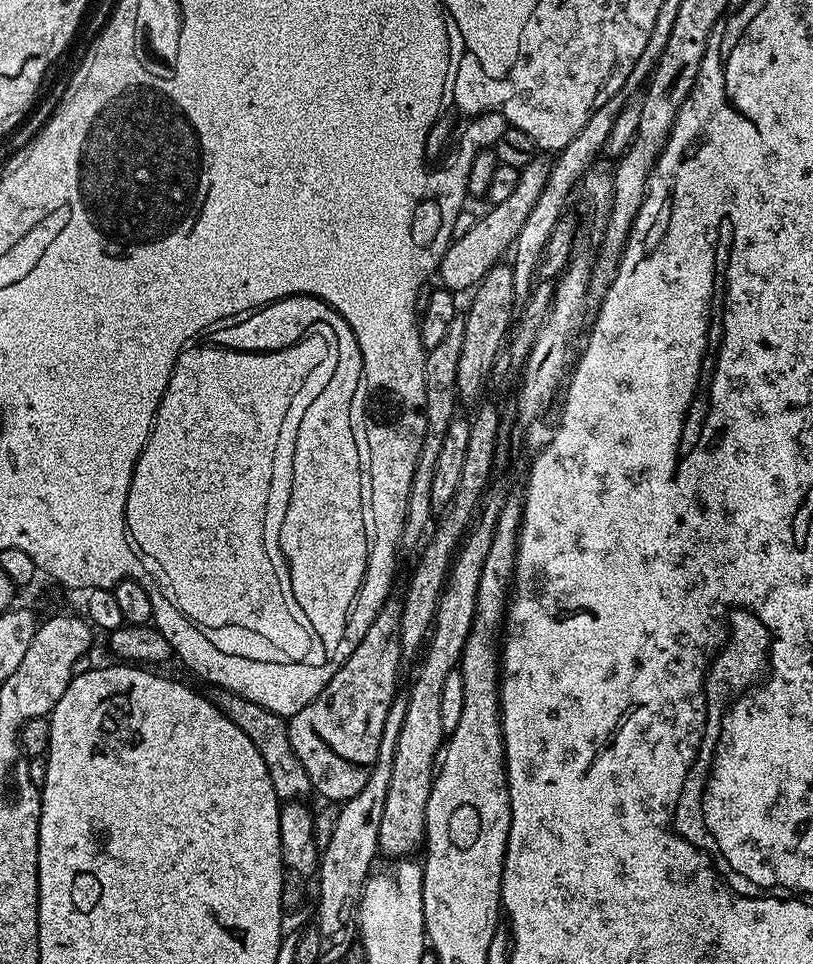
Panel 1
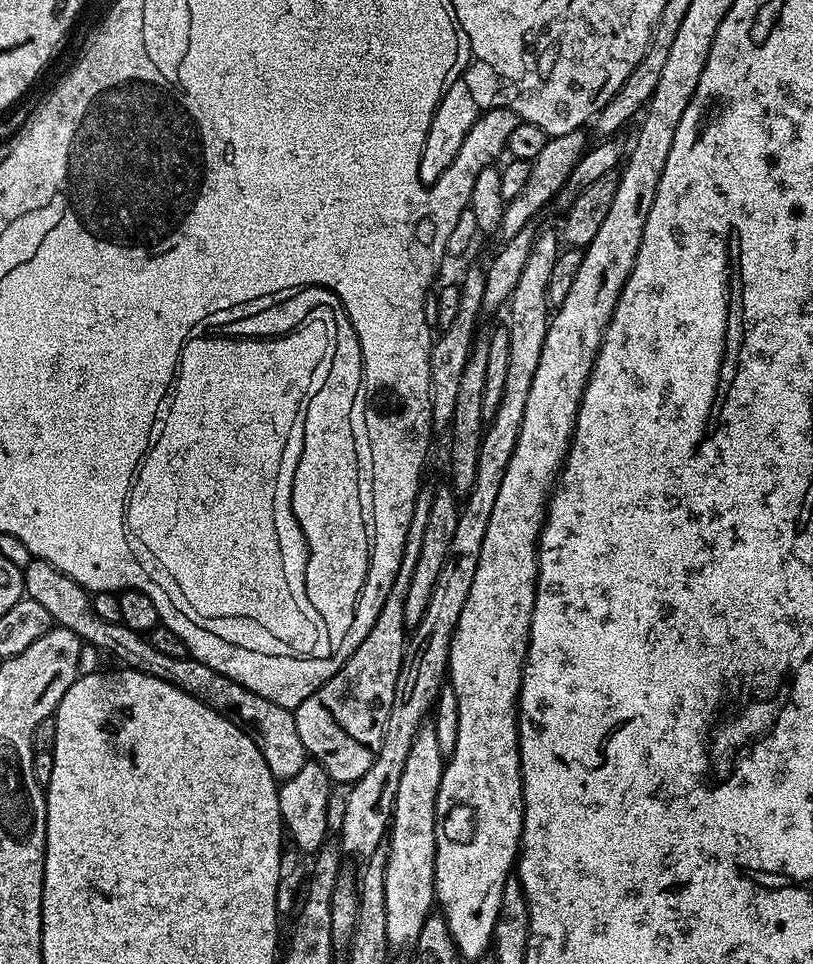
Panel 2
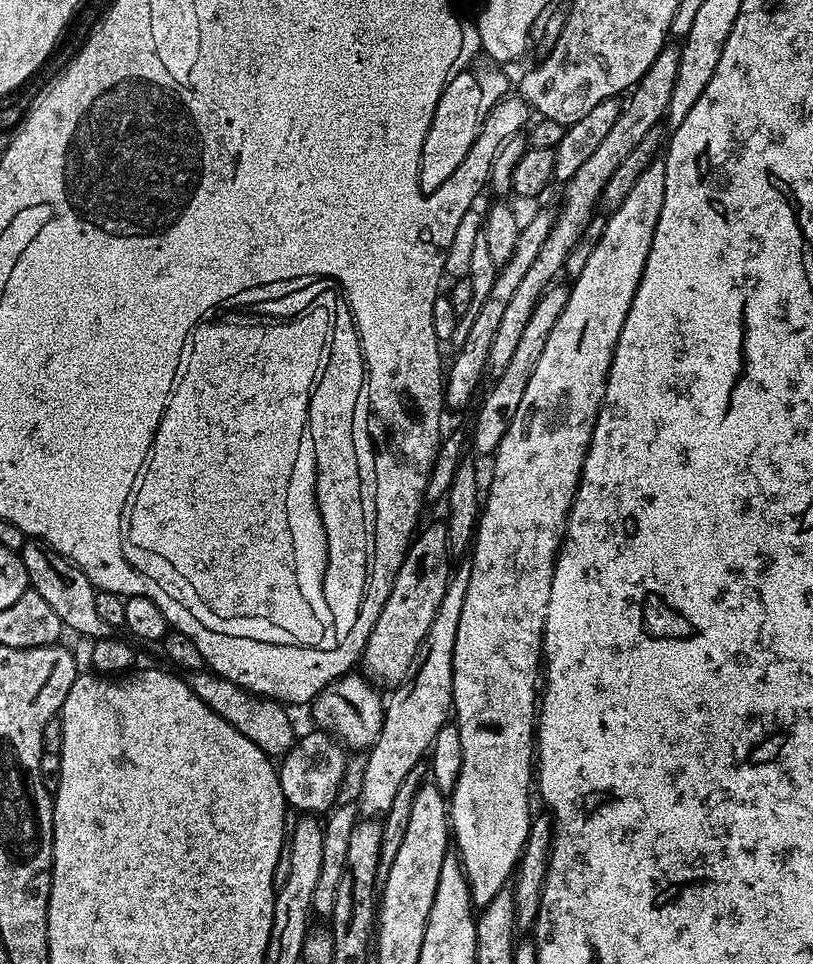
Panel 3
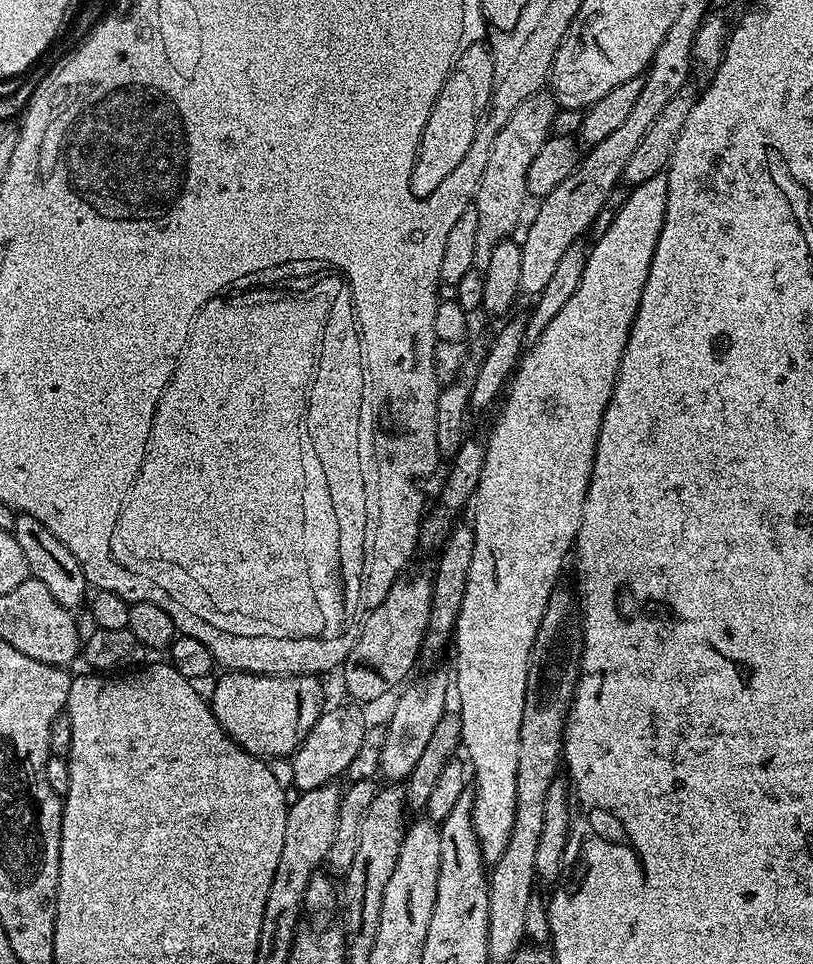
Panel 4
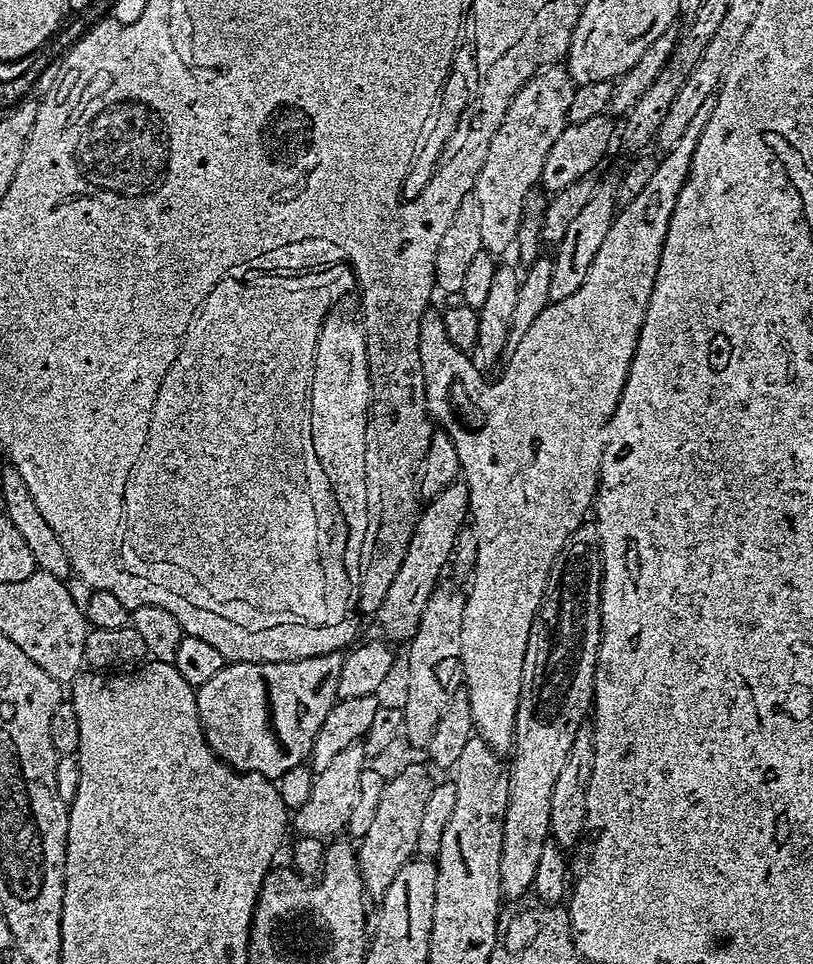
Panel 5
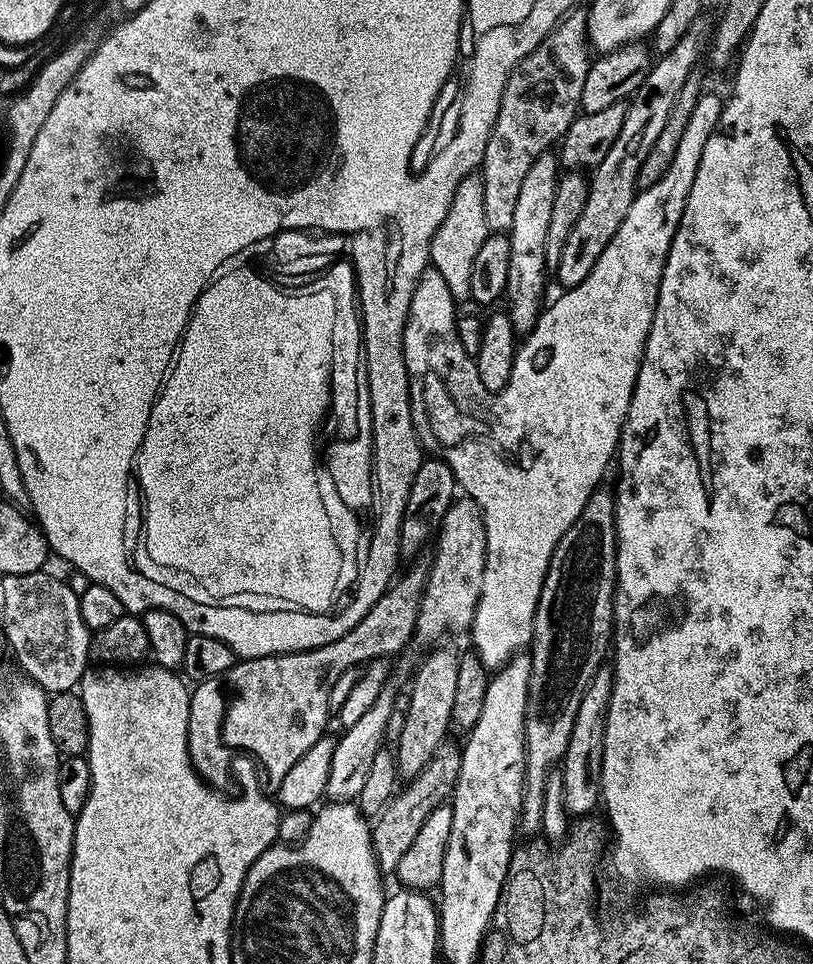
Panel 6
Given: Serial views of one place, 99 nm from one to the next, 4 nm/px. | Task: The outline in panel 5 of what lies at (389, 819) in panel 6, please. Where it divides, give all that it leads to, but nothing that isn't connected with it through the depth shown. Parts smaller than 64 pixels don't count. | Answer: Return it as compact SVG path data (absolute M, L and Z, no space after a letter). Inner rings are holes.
M408 764L396 777L389 779L382 790L382 799L378 810L366 834L359 837L356 861L360 866L364 890L369 901L383 900L390 882L402 866L417 855L418 830L422 823L422 814L426 811L426 802L434 787L433 773L420 764Z

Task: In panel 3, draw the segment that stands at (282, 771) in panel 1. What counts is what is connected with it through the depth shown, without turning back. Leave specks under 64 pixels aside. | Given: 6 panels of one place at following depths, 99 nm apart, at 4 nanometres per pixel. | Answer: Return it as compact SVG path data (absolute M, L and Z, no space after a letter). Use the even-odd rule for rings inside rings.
M35 538L25 539L22 550L18 553L24 563L30 588L42 596L43 601L51 607L63 627L76 636L88 635L95 640L111 637L114 630L106 622L102 622L98 609L94 607L94 598L98 589L82 574L77 564L72 564L62 554L58 554L48 544ZM211 670L193 672L187 677L187 682L194 694L198 694L198 698L202 698L202 702L206 702L206 706L210 706L214 714L218 714L218 718L230 722L230 726L234 726L238 734L246 734L246 738L250 738L250 742L254 742L254 746L261 748L269 758L282 758L296 743L298 732L292 729L292 720L288 717L289 709L285 705L270 700L267 696L255 696L248 689L216 675Z

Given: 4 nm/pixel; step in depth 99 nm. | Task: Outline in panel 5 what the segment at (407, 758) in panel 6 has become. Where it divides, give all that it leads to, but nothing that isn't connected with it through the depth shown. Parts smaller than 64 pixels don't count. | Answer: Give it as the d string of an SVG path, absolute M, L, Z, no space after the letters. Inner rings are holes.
M441 582L437 584L434 594L430 594L430 602L426 602L426 610L422 610L422 618L418 630L407 641L406 657L410 666L410 694L407 695L404 711L403 739L408 739L414 747L427 749L430 738L434 738L434 730L438 726L446 706L461 691L464 684L464 664L460 661L462 654L462 614L466 596L456 584Z

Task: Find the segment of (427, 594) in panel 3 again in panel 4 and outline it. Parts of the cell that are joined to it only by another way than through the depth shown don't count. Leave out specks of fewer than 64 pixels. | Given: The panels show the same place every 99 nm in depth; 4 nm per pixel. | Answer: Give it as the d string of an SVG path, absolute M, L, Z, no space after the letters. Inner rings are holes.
M428 574L408 575L401 575L393 582L386 598L371 609L373 612L368 617L363 617L360 637L349 647L342 673L344 688L353 696L353 701L365 702L388 690L400 688L409 679L407 676L411 674L416 659L422 656L424 636L428 633L430 622L432 578Z

